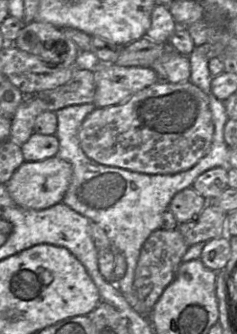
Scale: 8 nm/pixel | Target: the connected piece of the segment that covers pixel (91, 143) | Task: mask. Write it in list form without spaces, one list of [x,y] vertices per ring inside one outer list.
[[[159,80],[119,105],[91,112],[81,125],[79,142],[86,156],[99,164],[147,175],[170,175],[195,166],[209,152],[213,135],[208,96],[190,81],[169,83]]]

